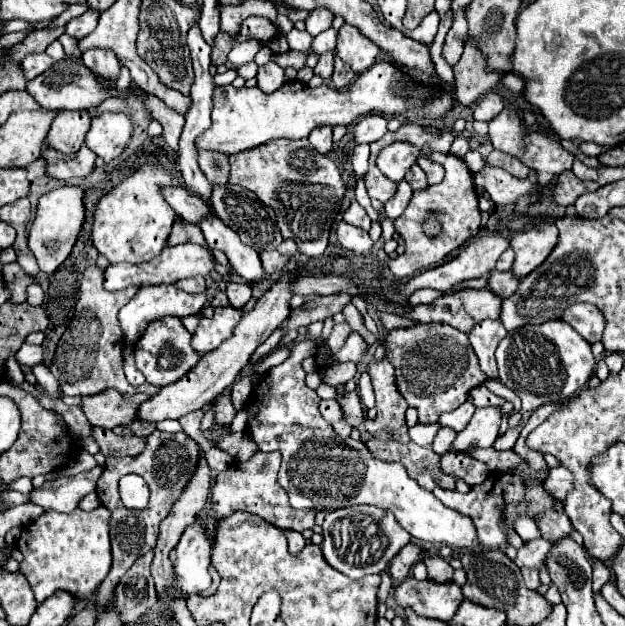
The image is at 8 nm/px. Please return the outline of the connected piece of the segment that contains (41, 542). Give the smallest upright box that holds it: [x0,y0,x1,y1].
[17,505,113,603]

